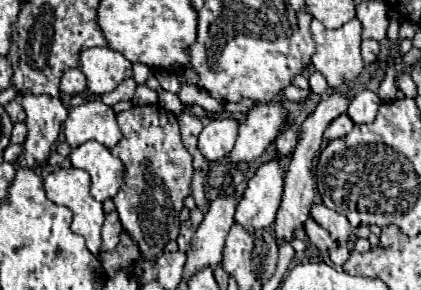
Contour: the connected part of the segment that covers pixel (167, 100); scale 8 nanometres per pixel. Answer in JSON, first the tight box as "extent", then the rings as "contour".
{"extent":[158,92,184,116],"contour":[[[160,92],[160,96],[158,96],[158,104],[160,104],[162,108],[170,110],[170,112],[172,112],[172,114],[176,114],[176,116],[180,116],[180,114],[184,112],[182,102],[180,102],[180,100],[178,100],[178,96],[176,96],[176,94],[172,94],[172,92]]]}

